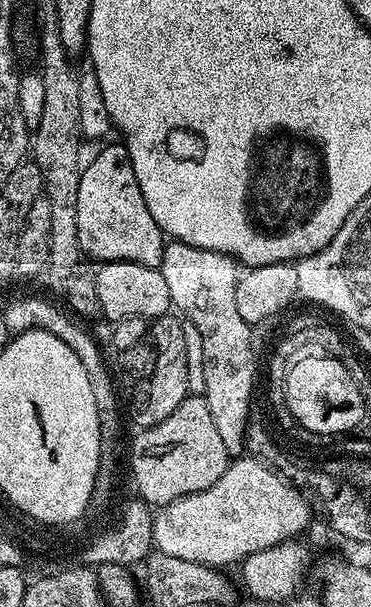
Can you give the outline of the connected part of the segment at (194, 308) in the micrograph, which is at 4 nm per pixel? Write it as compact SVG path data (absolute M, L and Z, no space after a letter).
M170 239L165 245L160 269L171 290L173 308L181 308L180 315L188 323L194 324L203 338L203 382L207 410L211 410L211 418L215 418L215 427L223 437L223 446L227 446L230 457L240 457L246 451L245 437L251 423L249 407L253 404L253 379L257 376L257 360L253 357L253 340L249 337L251 325L239 318L239 309L235 306L238 261L231 256L224 256L222 252L203 250L199 246L184 244L181 240Z

